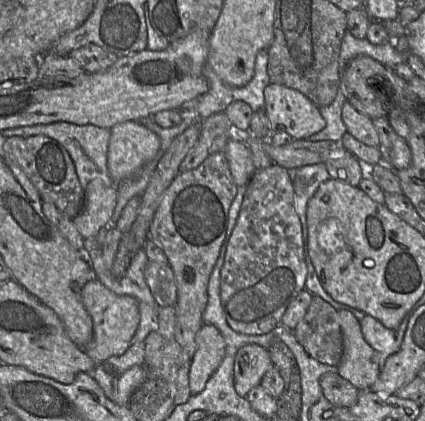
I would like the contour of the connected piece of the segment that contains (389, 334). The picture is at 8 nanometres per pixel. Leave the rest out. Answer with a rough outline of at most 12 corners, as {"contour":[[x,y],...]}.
{"contour":[[370,315],[359,320],[365,341],[378,355],[380,371],[400,349],[409,315],[395,330]]}

